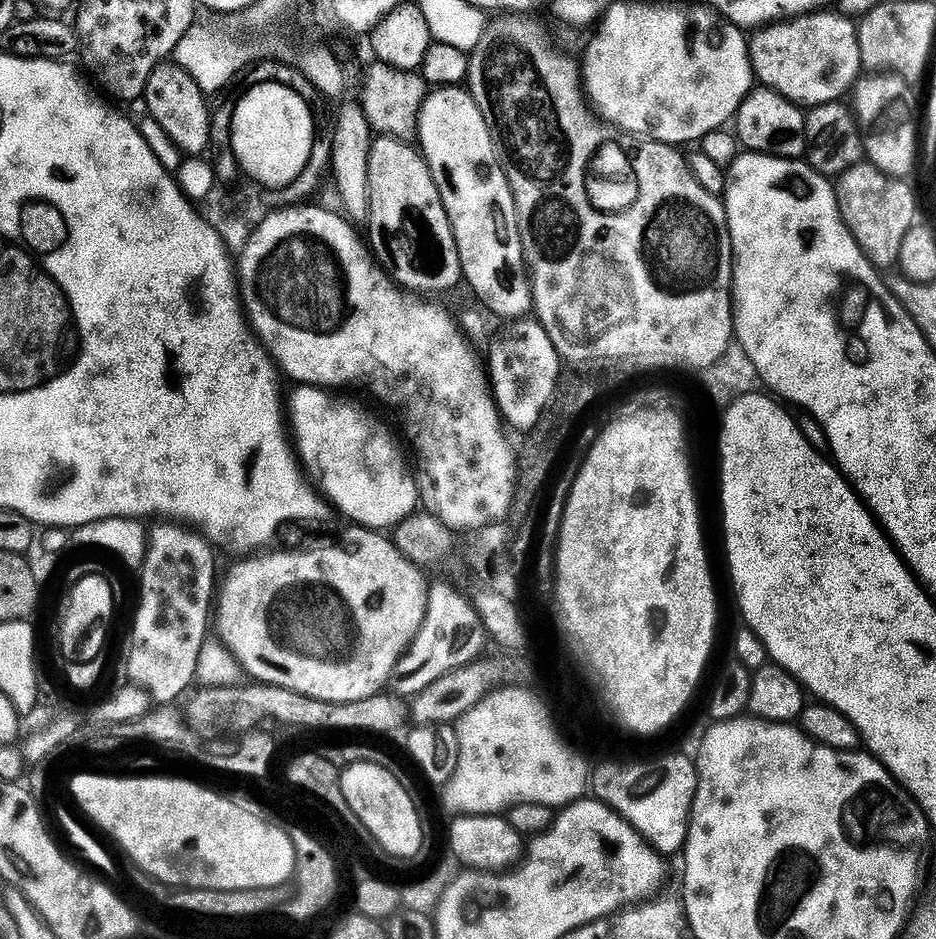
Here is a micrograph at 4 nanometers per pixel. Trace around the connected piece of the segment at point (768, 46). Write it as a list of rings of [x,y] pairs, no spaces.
[[[817,10],[805,16],[793,16],[767,25],[751,37],[750,55],[755,79],[763,87],[771,88],[808,110],[817,108],[820,104],[843,101],[862,76],[860,33],[853,17],[846,16],[839,10]]]

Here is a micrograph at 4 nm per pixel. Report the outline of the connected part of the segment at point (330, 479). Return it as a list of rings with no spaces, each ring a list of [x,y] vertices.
[[[300,386],[295,390],[297,392],[286,400],[286,416],[289,421],[292,419],[290,436],[294,441],[294,452],[298,457],[299,467],[306,473],[315,491],[335,511],[337,508],[346,519],[352,520],[348,522],[369,530],[395,529],[396,525],[417,511],[421,503],[421,485],[414,472],[412,476],[408,469],[404,452],[400,449],[395,434],[388,429],[386,421],[379,420],[374,413],[367,412],[362,405],[355,404],[352,400],[343,400],[340,397],[343,395],[315,386]]]

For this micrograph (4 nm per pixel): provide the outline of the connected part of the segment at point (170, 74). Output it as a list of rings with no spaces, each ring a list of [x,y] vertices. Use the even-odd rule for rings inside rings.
[[[165,62],[157,66],[150,76],[142,104],[148,107],[147,115],[162,126],[182,153],[200,158],[212,140],[212,116],[208,113],[208,100],[209,97],[185,68],[175,62]]]

